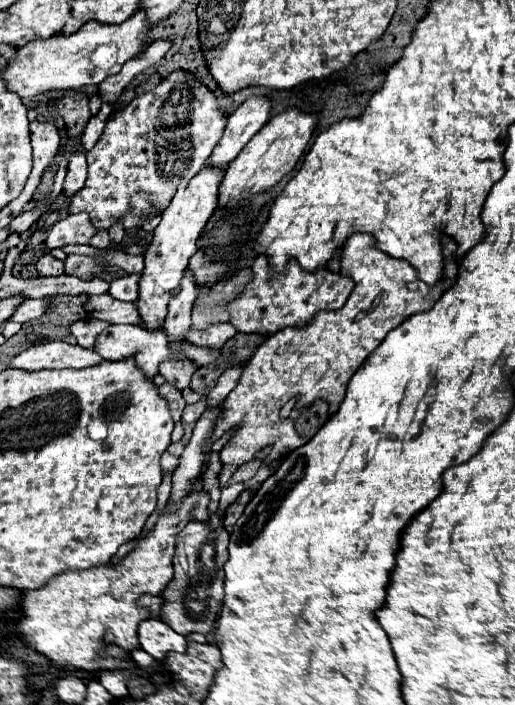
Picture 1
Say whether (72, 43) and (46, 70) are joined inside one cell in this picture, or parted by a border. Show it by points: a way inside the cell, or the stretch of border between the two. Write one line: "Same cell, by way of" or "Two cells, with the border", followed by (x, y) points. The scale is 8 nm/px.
Same cell, by way of (67, 54)

